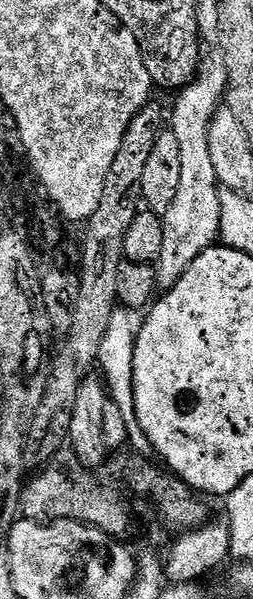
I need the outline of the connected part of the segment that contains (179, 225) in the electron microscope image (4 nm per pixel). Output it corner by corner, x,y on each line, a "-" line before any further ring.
219,56
205,57
195,78
175,95
176,107
170,110
170,132
178,140
182,155
182,177
178,183
178,196
164,215
162,256
155,263
156,281
170,288
184,275
186,268
202,252
206,252
220,237
221,187
216,180
214,163
210,160
210,120
221,109
222,95
228,89
224,60

